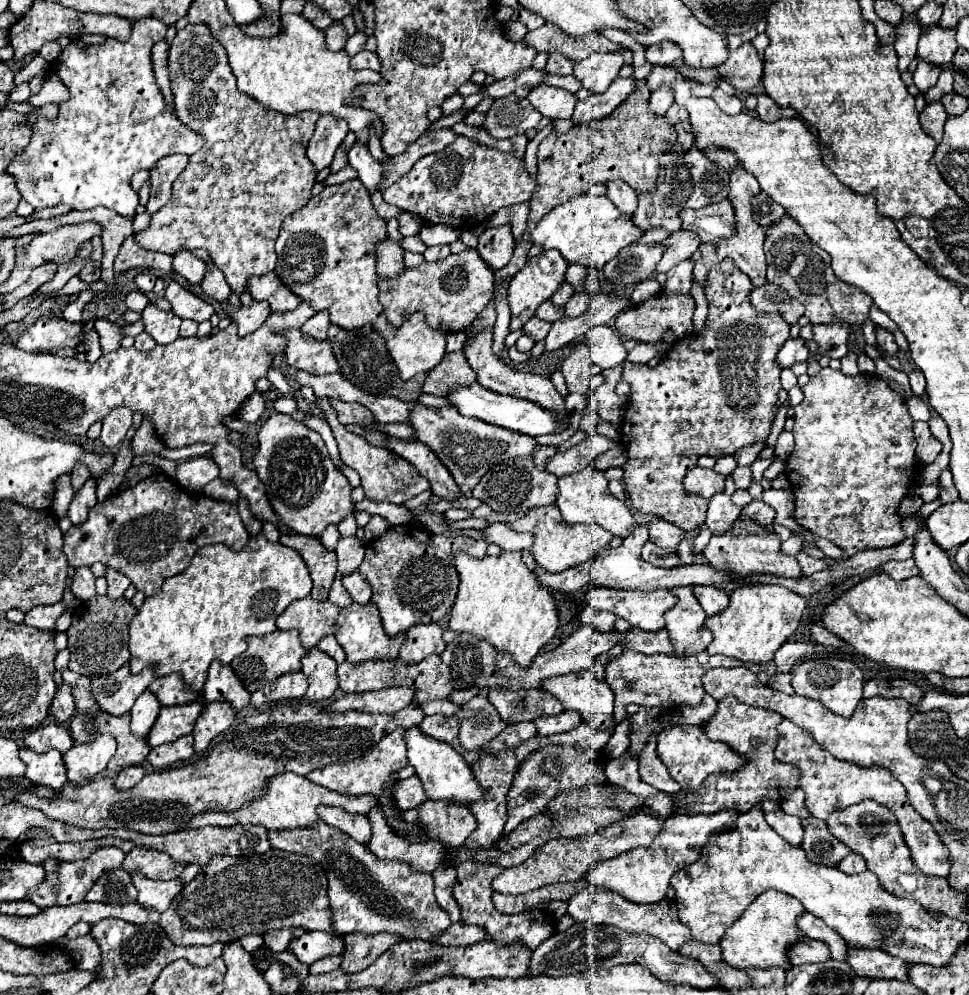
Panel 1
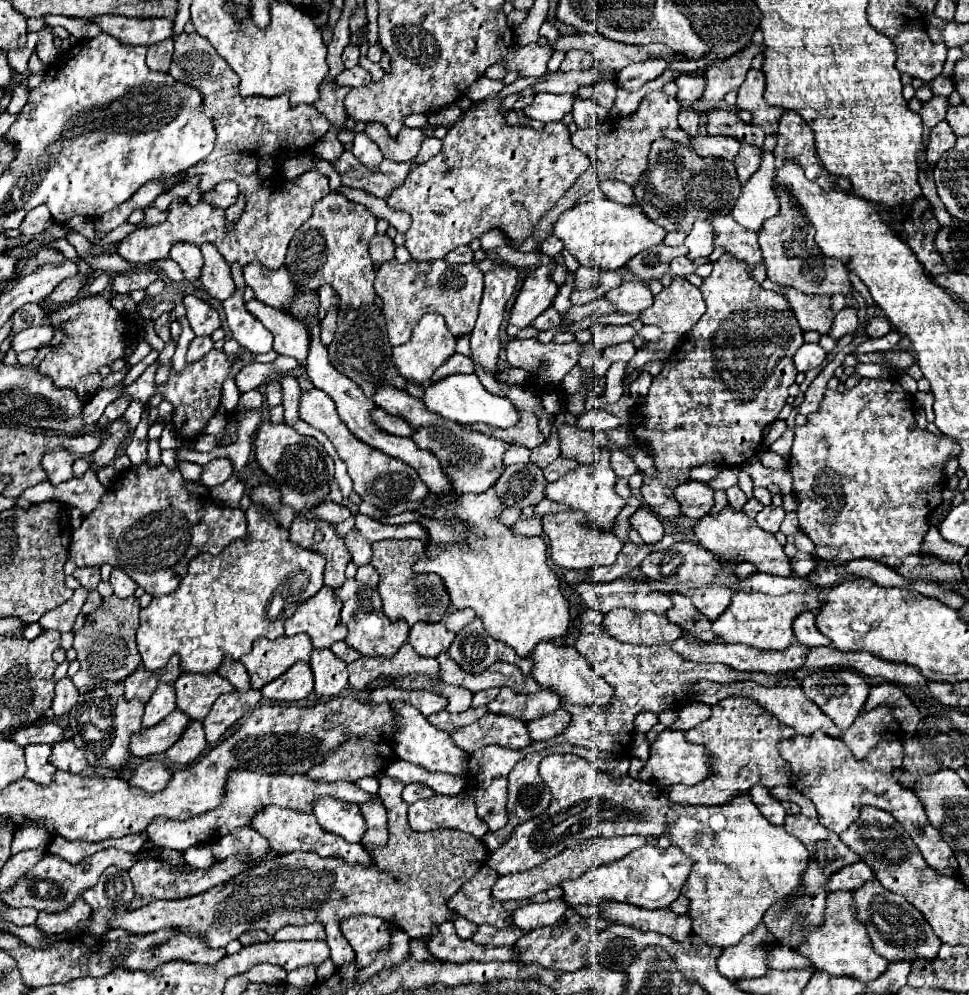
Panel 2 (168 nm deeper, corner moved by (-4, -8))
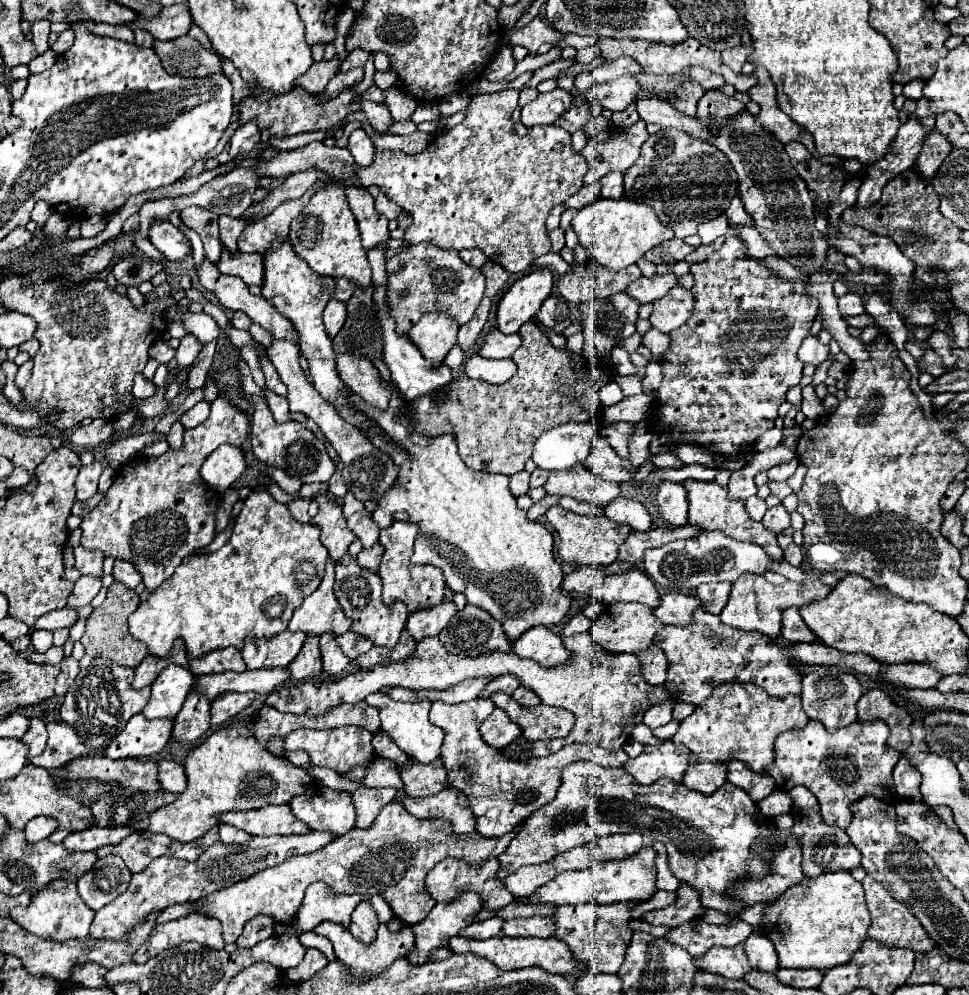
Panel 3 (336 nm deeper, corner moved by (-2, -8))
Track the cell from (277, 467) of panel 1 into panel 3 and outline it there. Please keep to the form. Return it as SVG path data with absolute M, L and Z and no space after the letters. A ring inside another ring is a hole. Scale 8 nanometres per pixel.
M244 394L244 398L248 398L254 406L254 420L252 420L252 430L250 430L250 440L252 440L252 450L254 450L256 458L260 462L280 466L282 470L286 470L288 476L298 478L302 484L328 482L330 480L330 476L334 474L336 468L334 468L322 440L316 438L316 434L306 428L306 422L296 422L296 420L276 422L270 408L264 402L264 398L252 396L252 394Z

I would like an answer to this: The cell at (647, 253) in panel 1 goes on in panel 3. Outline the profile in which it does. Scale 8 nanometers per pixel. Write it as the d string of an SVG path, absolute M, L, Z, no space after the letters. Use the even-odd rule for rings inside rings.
M673 238L670 242L666 242L666 244L658 246L658 248L652 248L650 252L646 252L646 258L654 260L656 264L658 262L670 262L670 260L680 261L694 250L693 247L683 242L683 240Z

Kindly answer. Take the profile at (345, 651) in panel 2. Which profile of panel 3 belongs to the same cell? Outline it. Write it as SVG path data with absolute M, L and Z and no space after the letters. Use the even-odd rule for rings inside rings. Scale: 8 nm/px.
M352 630L344 632L344 634L338 636L336 640L338 640L338 646L342 648L342 652L344 652L350 660L356 660L356 658L358 658L360 654L364 654L370 646L374 646L372 640L368 640L366 636L360 636L360 634L352 632Z

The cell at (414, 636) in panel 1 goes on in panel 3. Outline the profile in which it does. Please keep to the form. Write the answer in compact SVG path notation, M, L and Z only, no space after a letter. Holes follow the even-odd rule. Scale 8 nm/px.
M444 600L434 608L422 608L408 616L406 630L414 640L422 640L426 636L438 636L438 632L450 622L456 612L456 604L452 600Z

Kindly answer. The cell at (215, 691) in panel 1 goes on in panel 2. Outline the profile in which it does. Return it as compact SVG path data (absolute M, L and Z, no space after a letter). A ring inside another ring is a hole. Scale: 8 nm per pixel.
M224 660L224 664L220 664L220 668L218 668L218 674L224 676L234 686L236 692L248 692L250 690L248 672L246 672L246 668L240 662Z

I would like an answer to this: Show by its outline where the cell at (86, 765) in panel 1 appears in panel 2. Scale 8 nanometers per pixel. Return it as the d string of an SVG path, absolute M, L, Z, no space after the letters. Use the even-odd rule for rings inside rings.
M62 740L60 744L52 746L52 764L70 774L82 774L88 768L84 752L76 748L72 740Z

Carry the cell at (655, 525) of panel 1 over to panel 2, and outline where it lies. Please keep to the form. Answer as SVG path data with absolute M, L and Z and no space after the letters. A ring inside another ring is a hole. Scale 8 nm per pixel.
M640 508L634 512L634 516L630 516L630 524L632 528L642 536L642 540L646 544L654 544L664 536L664 526L662 522L648 510Z

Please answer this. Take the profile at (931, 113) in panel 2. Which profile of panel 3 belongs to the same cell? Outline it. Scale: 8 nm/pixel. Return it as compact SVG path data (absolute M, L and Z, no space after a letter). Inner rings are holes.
M910 116L908 122L900 126L898 136L892 142L892 150L882 160L874 162L868 168L866 178L858 190L856 208L868 208L868 206L876 204L886 182L914 166L926 134L928 132L922 128L918 118L914 118L914 116Z

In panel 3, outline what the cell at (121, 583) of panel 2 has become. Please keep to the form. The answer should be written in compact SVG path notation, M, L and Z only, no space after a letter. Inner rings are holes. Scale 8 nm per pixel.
M116 560L114 562L114 576L116 576L118 582L126 584L128 588L136 588L142 582L142 576L136 570L136 566L126 562L126 560Z

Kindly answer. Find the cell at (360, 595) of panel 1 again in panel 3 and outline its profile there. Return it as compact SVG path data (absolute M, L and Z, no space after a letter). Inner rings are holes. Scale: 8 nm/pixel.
M376 542L372 548L362 548L356 558L358 558L358 562L362 562L362 566L366 570L378 570L382 554L384 554L384 546L380 542Z

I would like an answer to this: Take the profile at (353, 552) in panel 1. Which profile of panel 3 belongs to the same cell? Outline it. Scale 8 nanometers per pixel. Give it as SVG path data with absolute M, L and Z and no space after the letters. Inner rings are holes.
M354 512L350 518L348 518L348 528L362 540L362 546L364 548L370 548L372 544L378 542L378 534L380 534L380 528L378 524L372 520L372 516L368 512Z

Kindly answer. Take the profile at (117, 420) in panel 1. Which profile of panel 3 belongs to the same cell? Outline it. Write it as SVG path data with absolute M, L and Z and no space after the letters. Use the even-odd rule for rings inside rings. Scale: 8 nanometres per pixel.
M188 334L182 338L180 348L176 350L176 360L180 362L180 366L190 366L198 358L200 350L202 350L202 344L198 342L198 338L194 334Z

